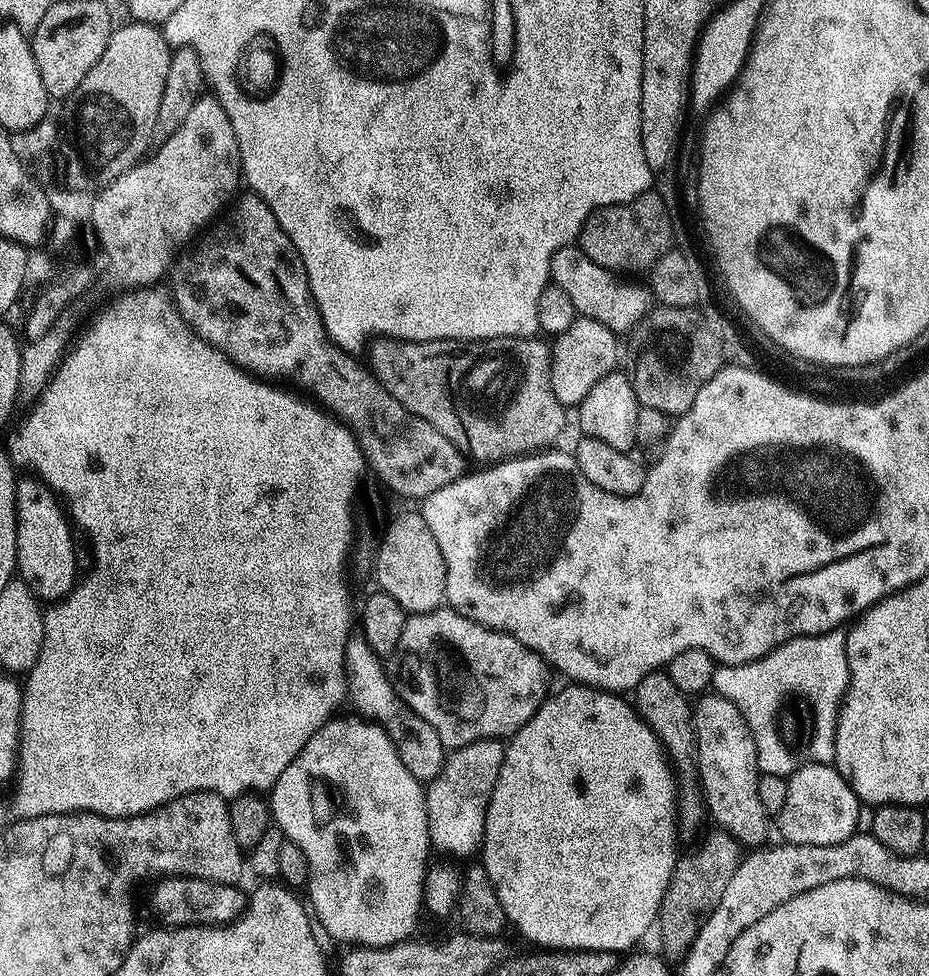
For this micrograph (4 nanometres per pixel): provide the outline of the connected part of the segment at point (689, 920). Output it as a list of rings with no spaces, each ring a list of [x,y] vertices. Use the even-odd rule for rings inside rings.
[[[711,830],[703,833],[704,841],[693,852],[679,857],[676,869],[670,878],[670,886],[666,886],[666,894],[662,898],[658,917],[658,932],[664,943],[665,957],[683,958],[688,947],[694,942],[702,922],[718,906],[718,898],[726,891],[730,878],[734,878],[734,870],[738,870],[742,859],[742,846],[723,830]]]

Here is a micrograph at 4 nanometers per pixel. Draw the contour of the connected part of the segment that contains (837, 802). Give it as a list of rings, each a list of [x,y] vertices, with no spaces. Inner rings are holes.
[[[804,762],[797,767],[791,776],[787,777],[788,789],[786,790],[786,802],[783,803],[774,824],[780,827],[780,832],[789,844],[805,844],[806,846],[834,846],[846,838],[856,835],[856,823],[858,822],[858,810],[862,807],[854,794],[854,790],[842,778],[842,774],[833,765]]]

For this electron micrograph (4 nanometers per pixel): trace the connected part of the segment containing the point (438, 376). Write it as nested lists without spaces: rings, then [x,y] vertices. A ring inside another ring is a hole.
[[[499,336],[493,340],[427,340],[416,344],[410,340],[394,340],[389,338],[376,338],[371,341],[367,349],[370,371],[385,388],[385,390],[406,406],[410,414],[430,422],[442,438],[446,438],[456,447],[459,452],[464,453],[469,461],[484,460],[480,462],[503,462],[509,458],[519,458],[525,454],[535,454],[547,449],[564,432],[564,415],[566,409],[563,404],[554,398],[554,390],[550,386],[550,370],[552,369],[552,349],[547,343],[543,344],[536,336]]]

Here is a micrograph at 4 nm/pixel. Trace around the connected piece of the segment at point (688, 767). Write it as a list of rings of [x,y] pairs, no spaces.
[[[664,670],[646,674],[646,678],[642,678],[642,682],[638,682],[638,686],[634,690],[635,696],[636,712],[656,732],[656,737],[659,738],[660,745],[668,753],[668,759],[674,765],[675,771],[681,777],[684,775],[688,779],[685,784],[683,781],[682,791],[678,796],[679,831],[681,833],[698,831],[697,833],[699,833],[701,831],[700,823],[706,820],[706,809],[696,781],[696,735],[692,725],[693,705],[690,703],[689,697],[682,690],[678,690],[678,686],[671,681],[667,671]]]

